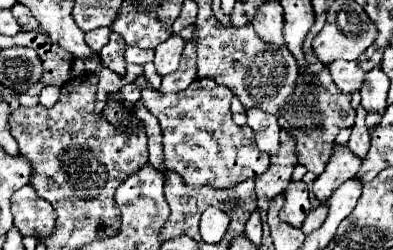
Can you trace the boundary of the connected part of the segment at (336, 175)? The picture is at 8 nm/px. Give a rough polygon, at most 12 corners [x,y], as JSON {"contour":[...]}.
{"contour":[[334,144],[326,170],[314,182],[314,194],[326,202],[362,166],[348,144]]}

